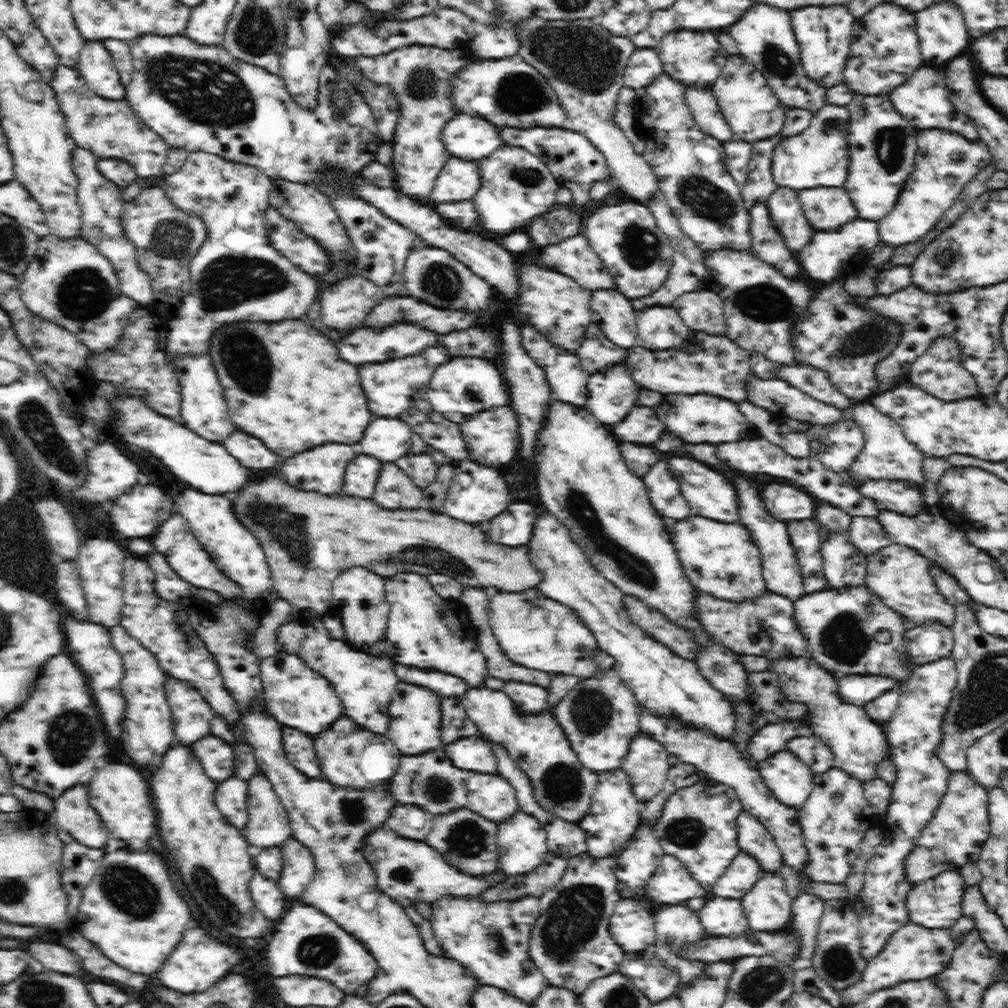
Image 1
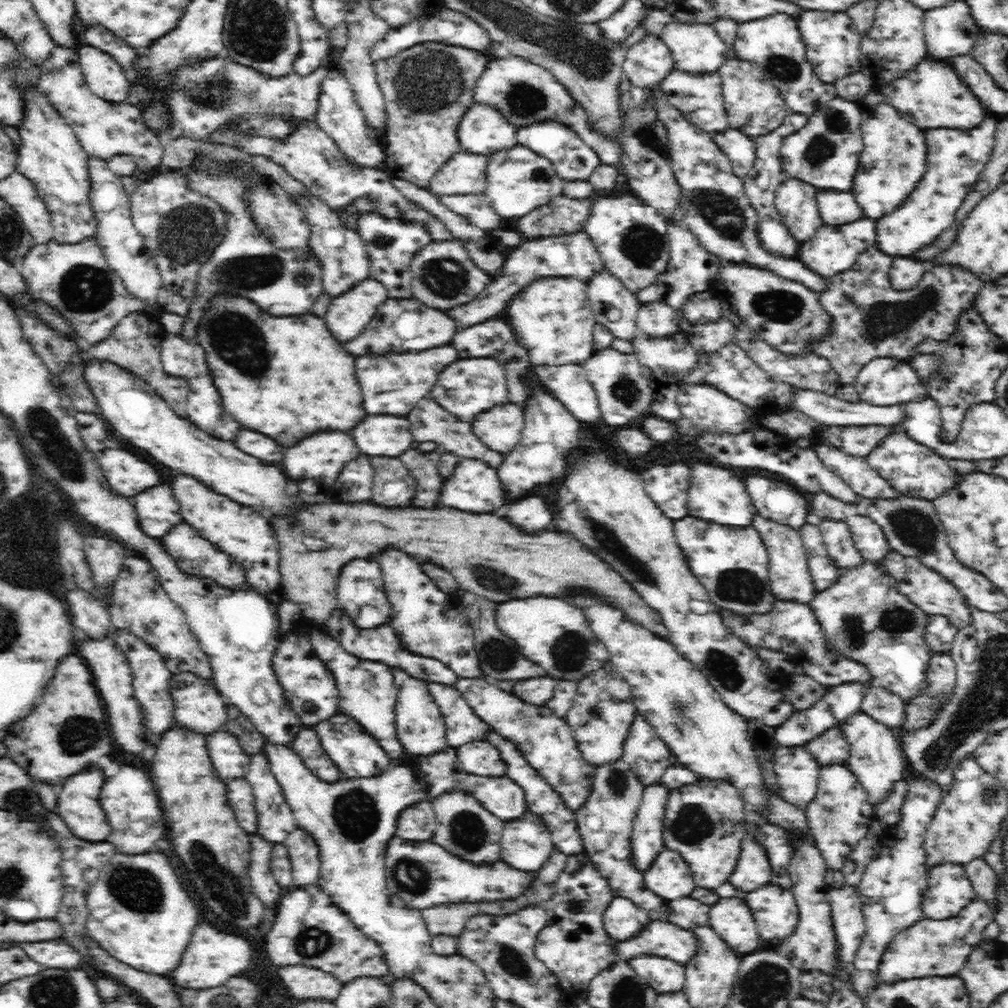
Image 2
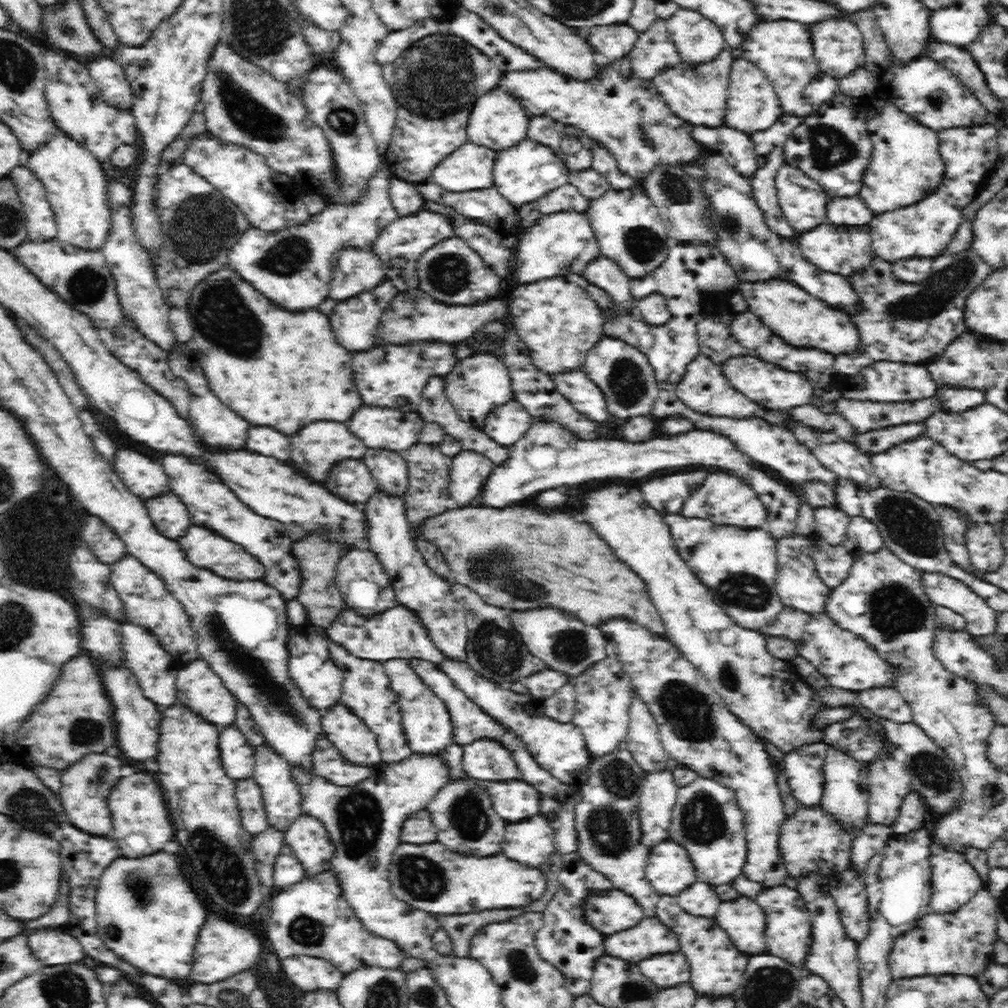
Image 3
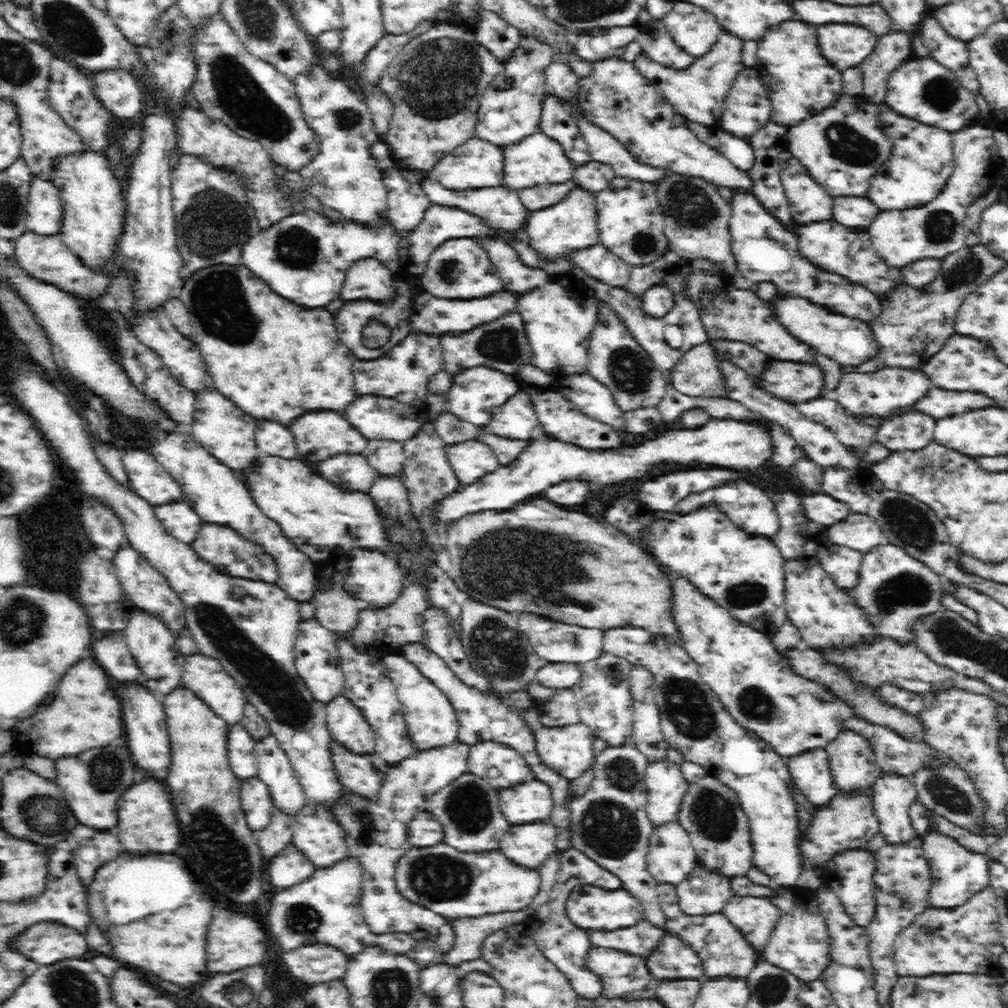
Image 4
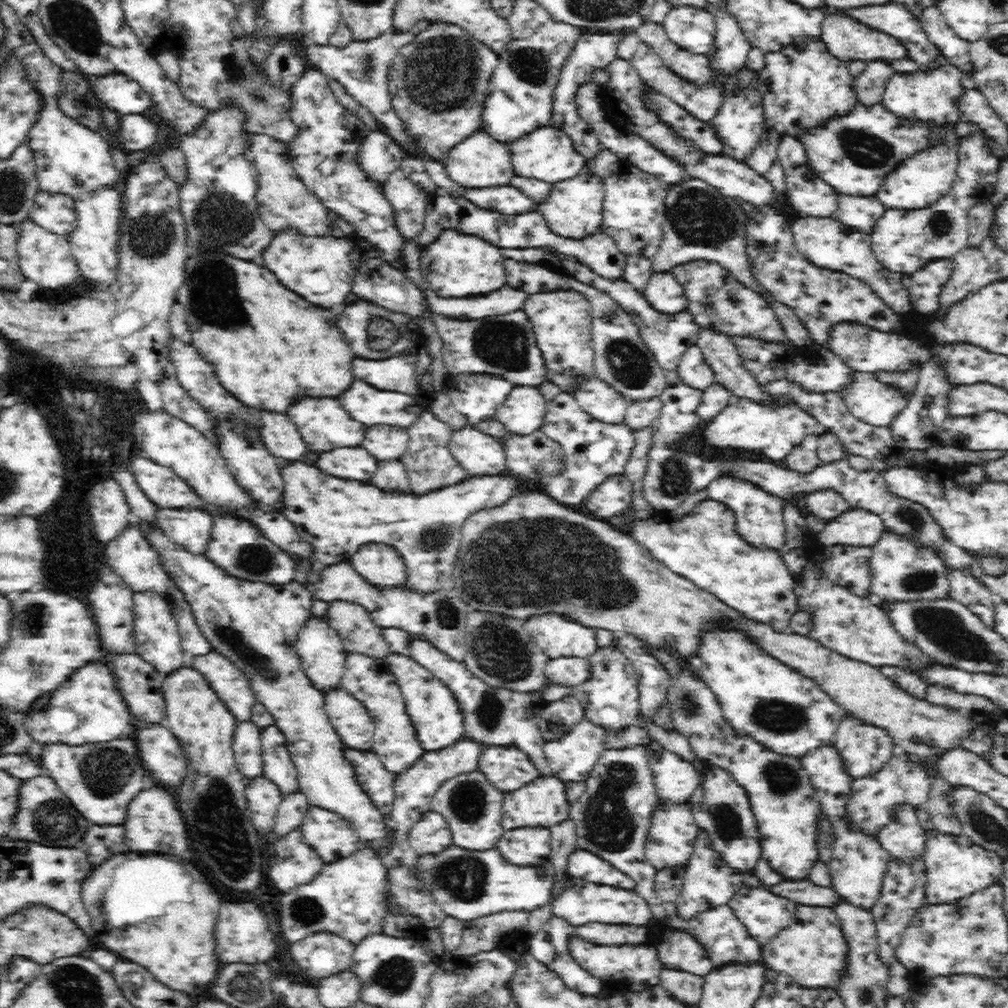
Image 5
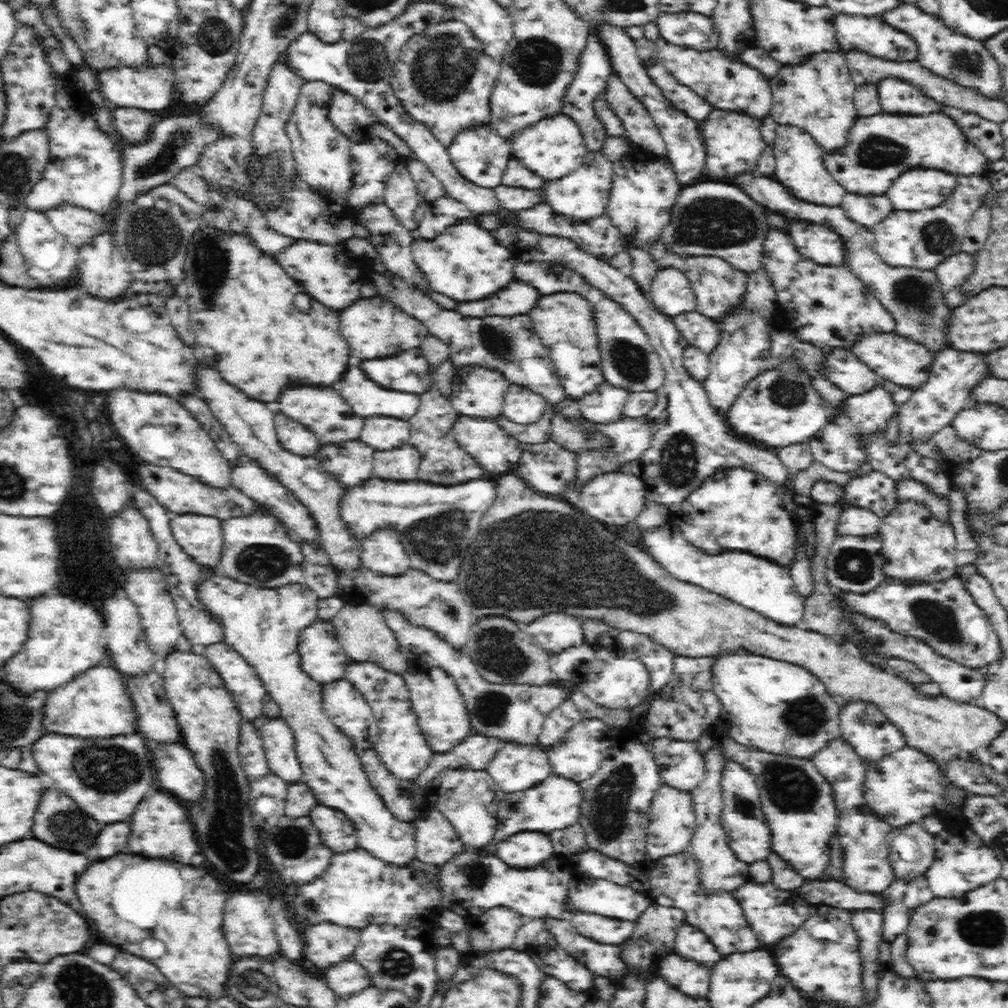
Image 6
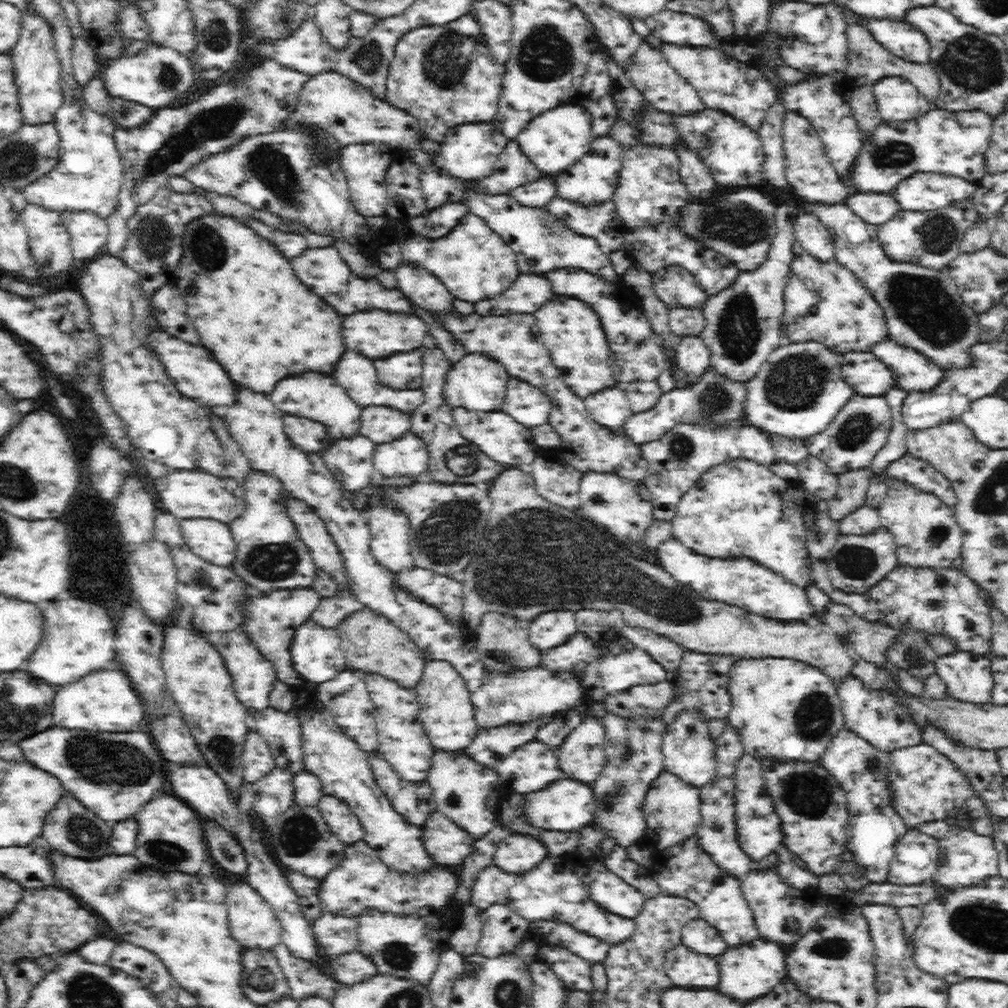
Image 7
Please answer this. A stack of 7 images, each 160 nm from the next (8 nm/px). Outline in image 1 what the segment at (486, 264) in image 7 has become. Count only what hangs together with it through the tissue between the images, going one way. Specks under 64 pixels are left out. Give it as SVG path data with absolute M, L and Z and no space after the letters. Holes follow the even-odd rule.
M429 246L422 250L412 250L407 259L404 279L410 297L440 309L484 314L494 292L486 280L459 262L450 252Z

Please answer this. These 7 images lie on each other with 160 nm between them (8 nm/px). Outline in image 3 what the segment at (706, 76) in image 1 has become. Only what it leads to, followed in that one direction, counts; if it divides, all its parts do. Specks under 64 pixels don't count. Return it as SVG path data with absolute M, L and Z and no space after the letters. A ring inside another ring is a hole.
M679 7L672 16L667 18L667 25L671 40L676 44L684 62L708 62L712 60L717 53L722 52L722 49L727 47L720 27L697 10Z

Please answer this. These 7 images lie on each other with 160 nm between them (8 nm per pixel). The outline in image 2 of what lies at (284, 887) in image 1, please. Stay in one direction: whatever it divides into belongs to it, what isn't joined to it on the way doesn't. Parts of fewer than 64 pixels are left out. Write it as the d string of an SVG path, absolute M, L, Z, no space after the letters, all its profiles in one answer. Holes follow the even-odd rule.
M297 827L288 833L284 843L292 862L293 886L317 883L321 870L321 855L312 833Z

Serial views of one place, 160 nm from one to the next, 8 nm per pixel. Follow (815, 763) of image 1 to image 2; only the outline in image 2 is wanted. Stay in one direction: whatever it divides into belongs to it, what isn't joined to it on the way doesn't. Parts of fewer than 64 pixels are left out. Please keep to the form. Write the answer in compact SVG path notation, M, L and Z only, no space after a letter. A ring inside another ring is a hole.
M835 727L805 746L821 765L838 764L848 761L852 755L852 745L842 729Z

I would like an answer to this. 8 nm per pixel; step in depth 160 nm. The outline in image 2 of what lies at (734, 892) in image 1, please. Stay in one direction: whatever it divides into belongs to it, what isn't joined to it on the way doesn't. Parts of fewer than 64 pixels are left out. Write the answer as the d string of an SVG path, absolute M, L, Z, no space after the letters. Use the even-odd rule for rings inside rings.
M576 595L574 599L570 600L568 600L568 596L564 596L564 600L584 611L596 638L604 641L608 649L610 663L631 686L632 698L637 712L646 718L646 721L654 728L658 737L666 744L676 760L700 777L721 780L740 792L740 798L744 805L746 829L741 842L741 856L738 865L728 882L732 883L736 889L742 889L746 892L771 884L770 880L772 880L774 871L772 871L767 848L764 848L758 837L760 828L769 823L768 799L771 798L771 792L765 784L759 760L760 753L750 742L748 736L748 722L742 716L736 715L731 708L728 708L728 705L720 698L719 692L716 692L716 689L708 682L707 676L704 676L704 673L700 672L687 657L682 656L668 639L650 632L641 624L632 622L624 611L609 607L601 599Z

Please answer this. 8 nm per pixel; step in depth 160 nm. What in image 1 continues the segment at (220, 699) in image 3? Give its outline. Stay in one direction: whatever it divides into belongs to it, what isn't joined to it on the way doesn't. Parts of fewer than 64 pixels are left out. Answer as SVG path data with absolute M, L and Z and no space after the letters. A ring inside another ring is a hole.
M172 677L168 678L166 687L176 741L190 745L211 735L212 720L217 714L202 693L188 680Z

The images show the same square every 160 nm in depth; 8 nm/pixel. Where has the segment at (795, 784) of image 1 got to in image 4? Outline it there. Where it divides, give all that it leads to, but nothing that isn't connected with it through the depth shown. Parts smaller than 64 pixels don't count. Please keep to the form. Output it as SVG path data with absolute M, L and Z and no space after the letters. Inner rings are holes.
M825 749L787 758L788 767L802 795L817 807L822 807L834 799L841 789L835 784L829 767L829 755Z

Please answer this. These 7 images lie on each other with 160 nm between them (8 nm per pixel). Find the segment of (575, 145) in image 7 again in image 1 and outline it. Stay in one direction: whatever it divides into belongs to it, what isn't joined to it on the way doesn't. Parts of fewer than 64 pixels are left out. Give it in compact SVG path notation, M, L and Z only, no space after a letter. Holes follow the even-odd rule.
M503 146L490 156L478 160L480 169L480 190L471 200L476 205L479 220L492 232L520 230L533 218L544 214L556 202L559 182L552 176L548 165L524 148Z

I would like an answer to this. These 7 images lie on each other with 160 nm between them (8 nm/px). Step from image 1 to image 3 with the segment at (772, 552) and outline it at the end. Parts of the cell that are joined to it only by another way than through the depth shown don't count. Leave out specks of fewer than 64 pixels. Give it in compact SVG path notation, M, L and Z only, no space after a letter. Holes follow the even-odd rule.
M788 536L776 542L778 545L779 577L776 580L776 592L781 603L790 610L800 611L804 615L824 615L828 613L828 598L832 589L817 574L813 558L813 540L808 536Z

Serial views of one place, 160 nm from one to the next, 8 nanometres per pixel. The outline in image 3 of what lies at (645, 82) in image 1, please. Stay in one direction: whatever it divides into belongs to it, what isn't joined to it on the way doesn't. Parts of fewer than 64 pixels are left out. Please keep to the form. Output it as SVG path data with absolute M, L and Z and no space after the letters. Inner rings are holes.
M656 19L638 37L629 55L631 72L640 78L651 80L657 72L678 66L683 61L669 35L667 19Z

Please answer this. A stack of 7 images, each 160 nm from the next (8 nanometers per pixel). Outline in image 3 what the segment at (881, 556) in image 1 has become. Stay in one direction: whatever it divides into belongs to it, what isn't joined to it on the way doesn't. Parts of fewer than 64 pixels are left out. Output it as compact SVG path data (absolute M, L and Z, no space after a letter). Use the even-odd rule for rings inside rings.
M924 572L924 591L936 606L950 607L966 619L966 630L974 636L990 636L999 627L999 611L995 611L983 596L959 580L940 573Z

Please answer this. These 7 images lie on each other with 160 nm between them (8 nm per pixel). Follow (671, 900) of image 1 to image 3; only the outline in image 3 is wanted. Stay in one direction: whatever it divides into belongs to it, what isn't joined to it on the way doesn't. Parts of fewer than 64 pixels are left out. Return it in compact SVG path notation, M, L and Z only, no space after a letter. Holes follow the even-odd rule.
M670 836L651 846L646 876L660 894L677 895L696 879L688 849Z

